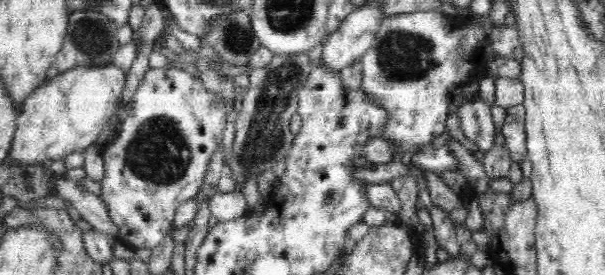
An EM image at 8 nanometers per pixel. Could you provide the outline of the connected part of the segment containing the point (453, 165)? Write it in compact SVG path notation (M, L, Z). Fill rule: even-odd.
M430 143L425 144L425 149L416 152L412 158L412 164L424 171L436 174L445 171L459 171L459 161L451 152L450 147L443 145L432 147Z

